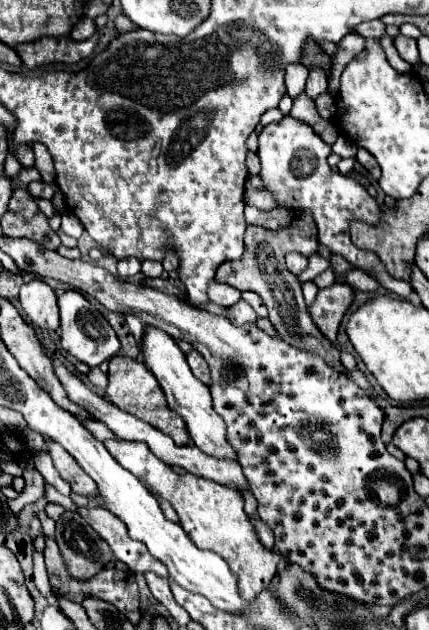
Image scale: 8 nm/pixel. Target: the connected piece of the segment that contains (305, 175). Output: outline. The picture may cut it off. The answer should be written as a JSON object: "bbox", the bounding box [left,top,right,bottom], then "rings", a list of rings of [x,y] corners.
{"bbox":[257,116,413,298],"rings":[[[285,116],[281,122],[275,122],[263,128],[263,132],[259,134],[257,154],[261,158],[259,178],[263,182],[263,188],[277,200],[279,206],[285,206],[295,212],[309,212],[317,226],[319,244],[327,246],[331,254],[343,256],[351,266],[373,276],[383,288],[403,298],[413,292],[413,288],[409,288],[409,282],[397,280],[385,270],[385,266],[381,264],[375,252],[361,250],[351,242],[349,224],[359,220],[359,222],[367,222],[375,226],[381,220],[381,208],[375,202],[375,198],[371,198],[367,190],[355,178],[343,176],[327,164],[331,146],[325,144],[313,132],[313,128],[309,128],[307,124],[301,124],[299,120],[293,120],[291,116]]]}

